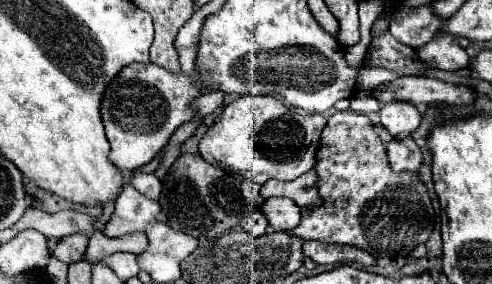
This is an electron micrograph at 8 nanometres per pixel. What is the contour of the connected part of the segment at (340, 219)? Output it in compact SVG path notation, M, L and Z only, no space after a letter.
M334 112L328 118L328 124L322 130L318 164L314 170L320 174L318 190L326 204L308 210L302 210L302 222L290 234L304 240L326 240L332 244L350 244L370 252L374 258L406 258L418 244L424 244L434 228L434 208L428 196L428 190L418 174L402 172L396 174L390 170L386 160L386 150L380 136L374 132L374 126L368 116L348 112Z

